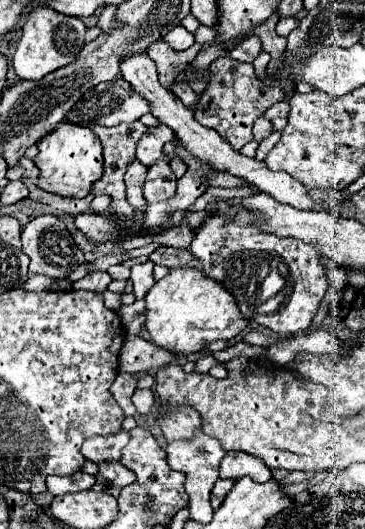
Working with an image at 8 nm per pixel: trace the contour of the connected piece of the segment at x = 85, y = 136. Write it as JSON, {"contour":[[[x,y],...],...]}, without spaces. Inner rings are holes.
{"contour":[[[71,122],[59,124],[53,132],[43,136],[37,142],[39,154],[35,156],[35,166],[41,170],[37,186],[45,192],[53,192],[59,196],[73,196],[83,198],[89,194],[91,184],[101,178],[103,174],[103,156],[101,156],[101,142],[87,126],[77,126]]]}

